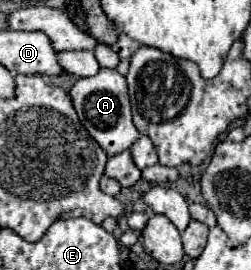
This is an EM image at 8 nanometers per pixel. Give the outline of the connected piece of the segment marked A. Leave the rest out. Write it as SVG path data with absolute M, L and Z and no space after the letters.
M102 68L96 76L80 78L72 86L70 98L78 112L80 122L90 132L90 136L102 146L102 150L106 150L108 156L128 150L138 140L140 132L136 132L136 126L132 122L132 108L130 108L126 78L118 70Z

